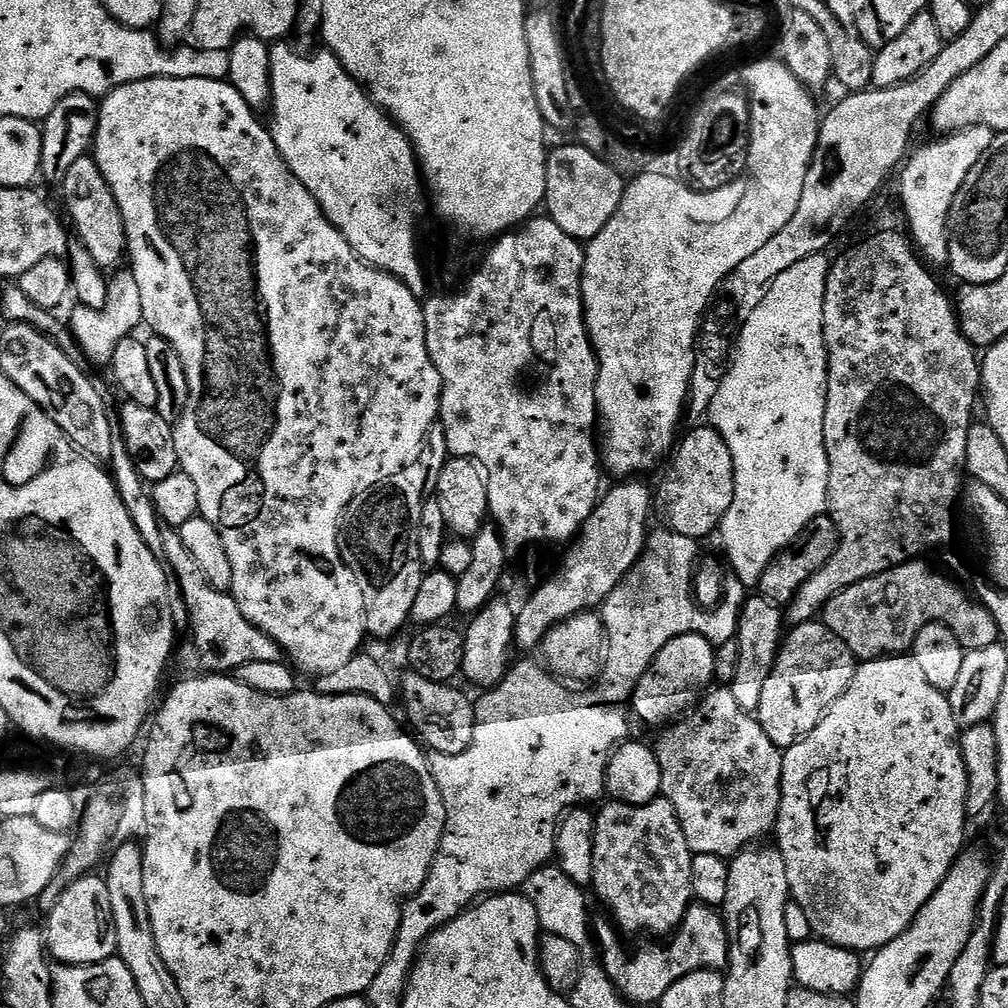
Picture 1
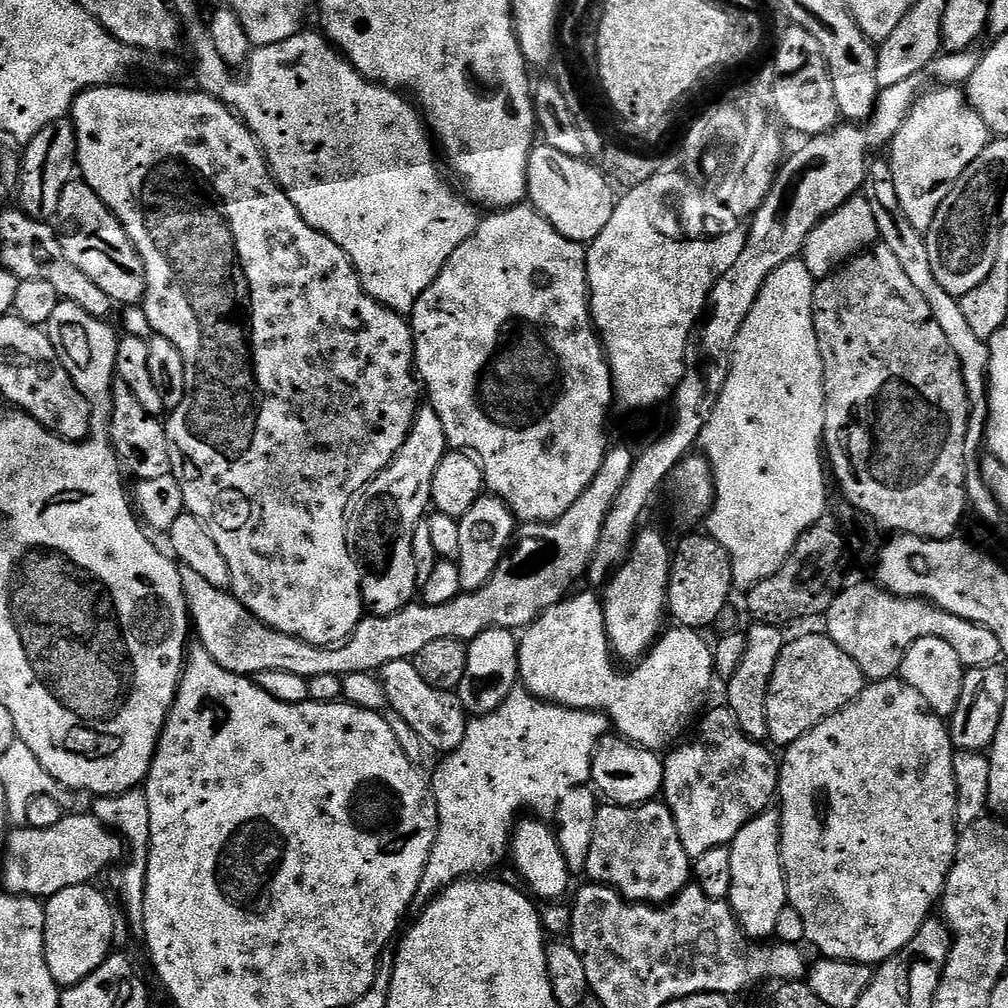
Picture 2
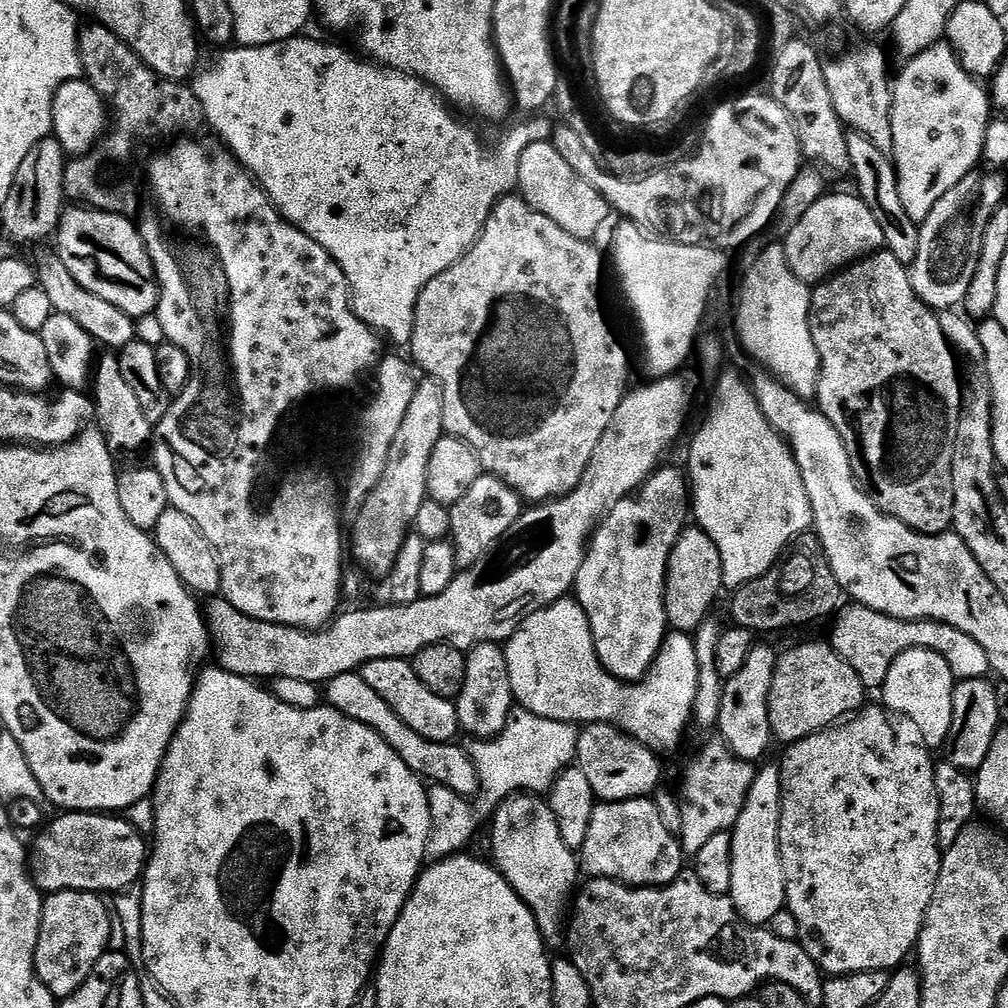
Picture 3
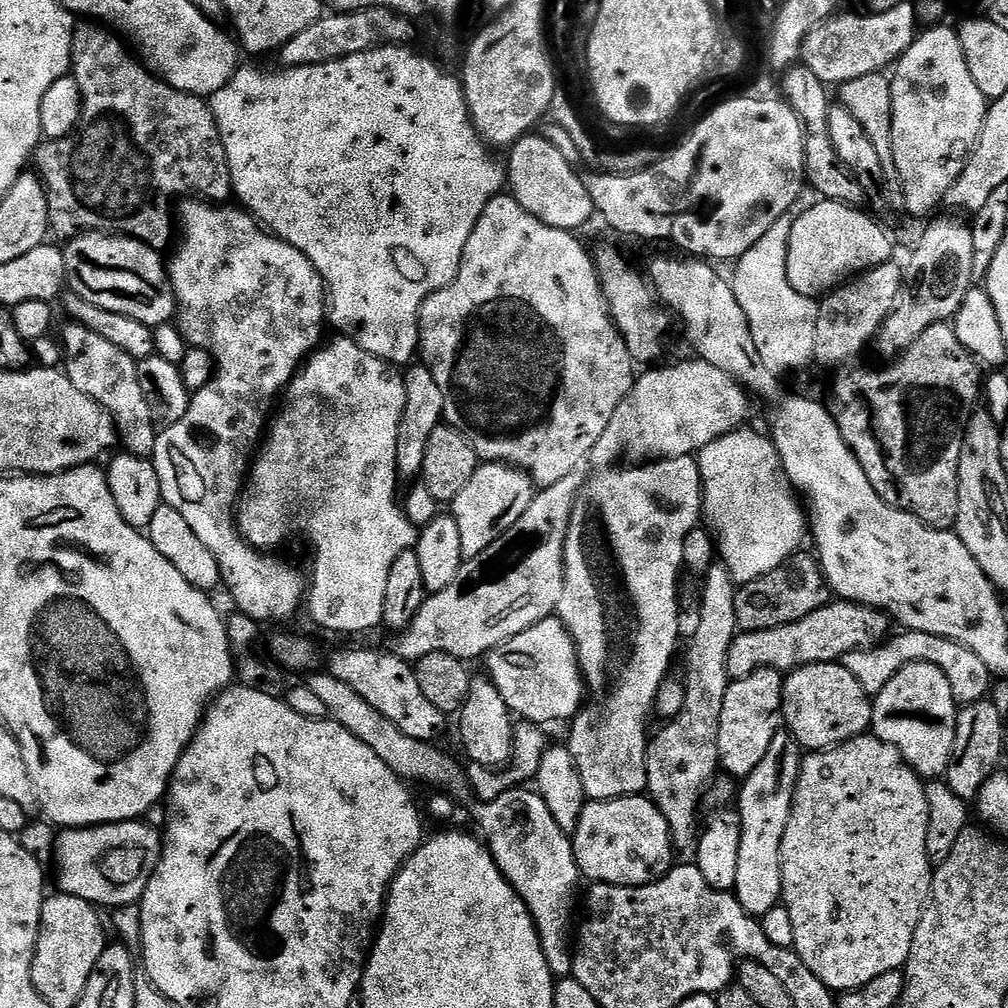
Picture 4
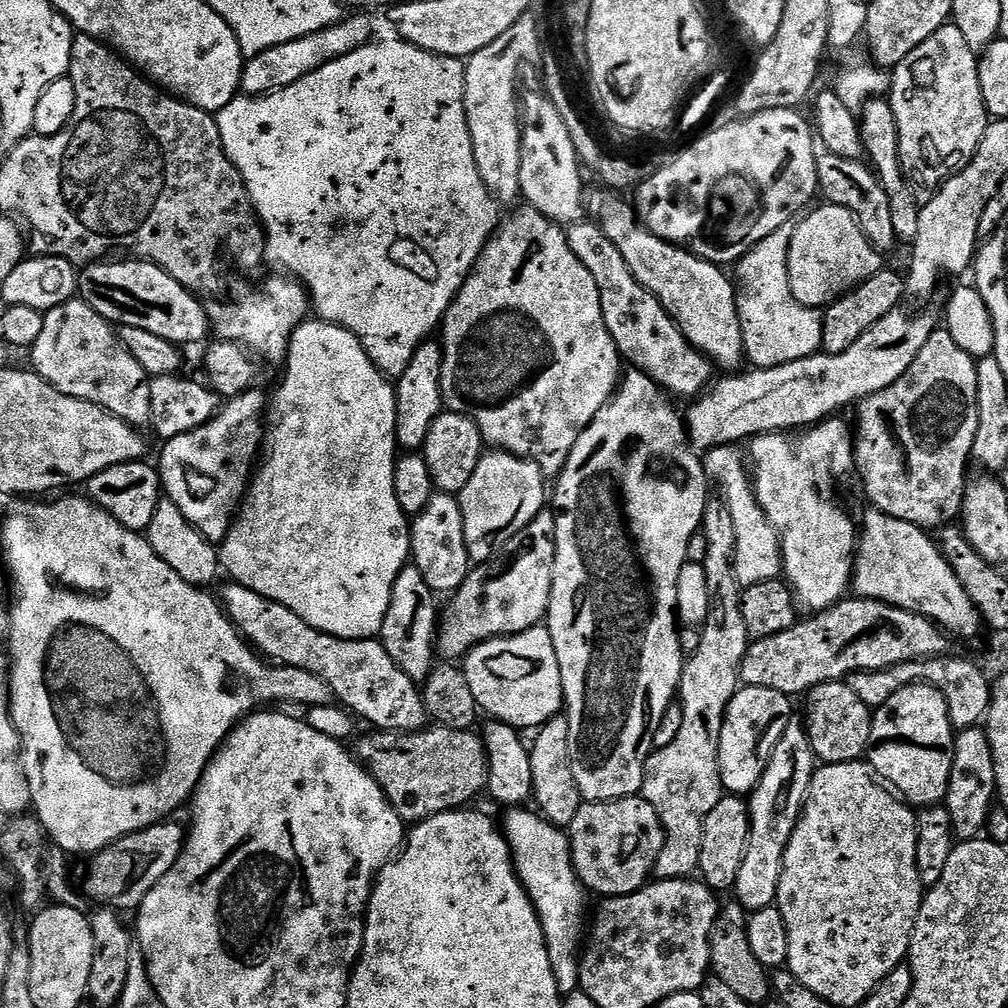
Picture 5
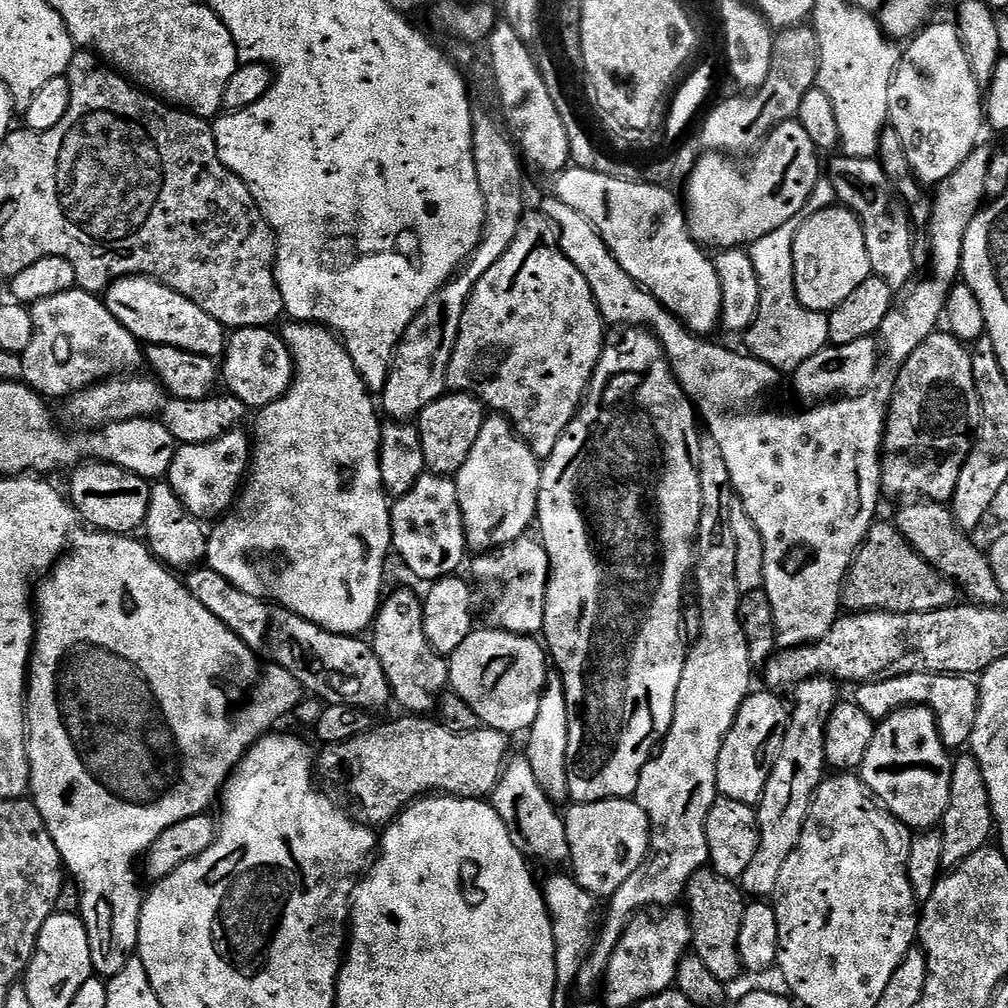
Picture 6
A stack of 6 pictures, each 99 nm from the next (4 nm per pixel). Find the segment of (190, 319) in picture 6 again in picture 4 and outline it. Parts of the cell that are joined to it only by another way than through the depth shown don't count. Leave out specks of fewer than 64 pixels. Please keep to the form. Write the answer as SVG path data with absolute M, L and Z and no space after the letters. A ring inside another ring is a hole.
M85 230L69 239L63 245L64 265L68 276L76 284L81 284L83 295L94 306L110 310L114 314L126 314L159 329L159 324L173 323L178 312L176 292L168 275L166 260L157 249L134 236L113 234L108 230Z

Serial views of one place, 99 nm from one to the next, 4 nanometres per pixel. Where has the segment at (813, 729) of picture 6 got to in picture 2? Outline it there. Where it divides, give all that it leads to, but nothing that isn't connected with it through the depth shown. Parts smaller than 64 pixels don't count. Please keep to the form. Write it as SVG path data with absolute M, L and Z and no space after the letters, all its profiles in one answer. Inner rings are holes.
M769 810L758 814L742 830L738 830L736 837L730 845L732 857L730 858L730 894L728 903L732 909L736 923L743 930L745 936L753 942L764 942L775 937L775 927L778 923L778 916L784 908L789 907L788 887L784 877L784 863L780 857L780 813L776 810Z

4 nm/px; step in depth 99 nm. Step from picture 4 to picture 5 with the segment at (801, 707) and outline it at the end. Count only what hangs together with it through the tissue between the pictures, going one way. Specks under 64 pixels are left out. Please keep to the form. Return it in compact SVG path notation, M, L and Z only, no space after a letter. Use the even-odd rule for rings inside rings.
M831 680L825 684L818 684L806 693L806 700L808 741L813 757L820 764L854 762L867 753L873 709L868 708L866 702L862 702L862 698L858 698L858 694L854 694L854 690L850 690L845 681Z

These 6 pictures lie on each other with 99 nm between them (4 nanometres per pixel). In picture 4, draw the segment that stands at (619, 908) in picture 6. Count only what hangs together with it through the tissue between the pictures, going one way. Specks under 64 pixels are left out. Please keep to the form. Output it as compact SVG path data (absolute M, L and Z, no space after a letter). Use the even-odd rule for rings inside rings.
M713 566L708 569L706 573L706 579L708 581L704 584L704 602L699 605L698 611L701 614L701 621L699 623L698 632L694 634L688 648L688 685L684 688L684 705L680 708L680 713L676 716L676 721L673 724L668 724L660 733L651 737L648 745L648 786L646 789L647 795L658 806L658 810L666 818L666 822L670 826L672 831L672 847L677 853L688 852L691 853L696 847L696 841L698 839L698 829L702 824L702 816L700 820L700 800L705 799L706 793L709 791L710 785L713 783L714 777L717 775L720 768L720 751L718 750L718 734L720 733L720 723L722 722L722 702L726 702L726 690L729 686L728 678L728 655L730 654L730 646L734 642L734 638L738 635L738 629L736 626L736 590L737 585L734 583L732 576L728 573L727 568L723 566Z

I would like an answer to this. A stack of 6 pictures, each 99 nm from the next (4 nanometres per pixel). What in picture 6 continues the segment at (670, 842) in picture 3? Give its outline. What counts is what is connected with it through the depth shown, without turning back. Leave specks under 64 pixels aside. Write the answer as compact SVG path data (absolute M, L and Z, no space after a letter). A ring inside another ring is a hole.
M635 799L623 800L599 800L589 804L573 803L569 812L563 813L566 826L566 838L569 844L569 856L571 875L580 884L582 890L597 898L610 898L634 874L644 865L644 859L648 857L648 819L638 806Z

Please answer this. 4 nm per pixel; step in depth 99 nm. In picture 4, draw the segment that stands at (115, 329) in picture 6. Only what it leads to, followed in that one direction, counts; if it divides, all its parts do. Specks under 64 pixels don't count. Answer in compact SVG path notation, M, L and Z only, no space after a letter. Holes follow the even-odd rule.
M68 322L60 340L68 351L66 374L70 382L74 382L82 394L94 398L94 402L110 413L122 448L124 444L123 451L129 456L151 457L156 445L158 425L146 402L146 394L142 394L142 382L138 382L138 361L126 354L126 350L114 346L114 342L102 338L102 334L94 334L94 330L75 322Z

